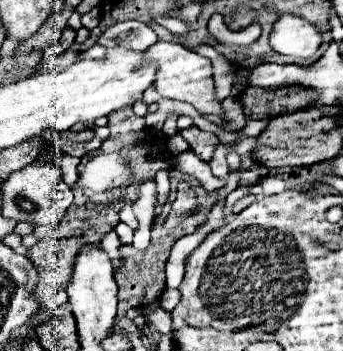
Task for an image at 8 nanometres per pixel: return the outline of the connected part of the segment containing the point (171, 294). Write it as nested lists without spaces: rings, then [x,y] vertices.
[[[167,289],[161,297],[160,307],[171,312],[181,299],[181,293],[178,289]]]

